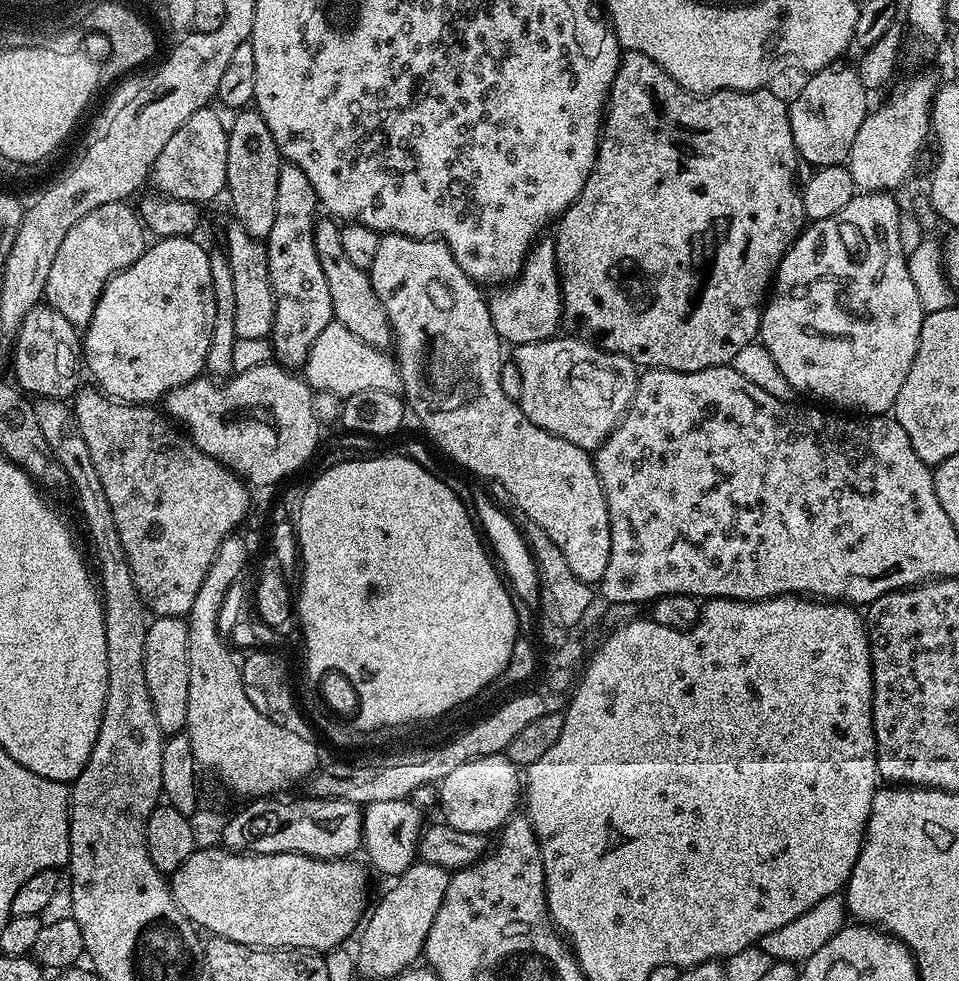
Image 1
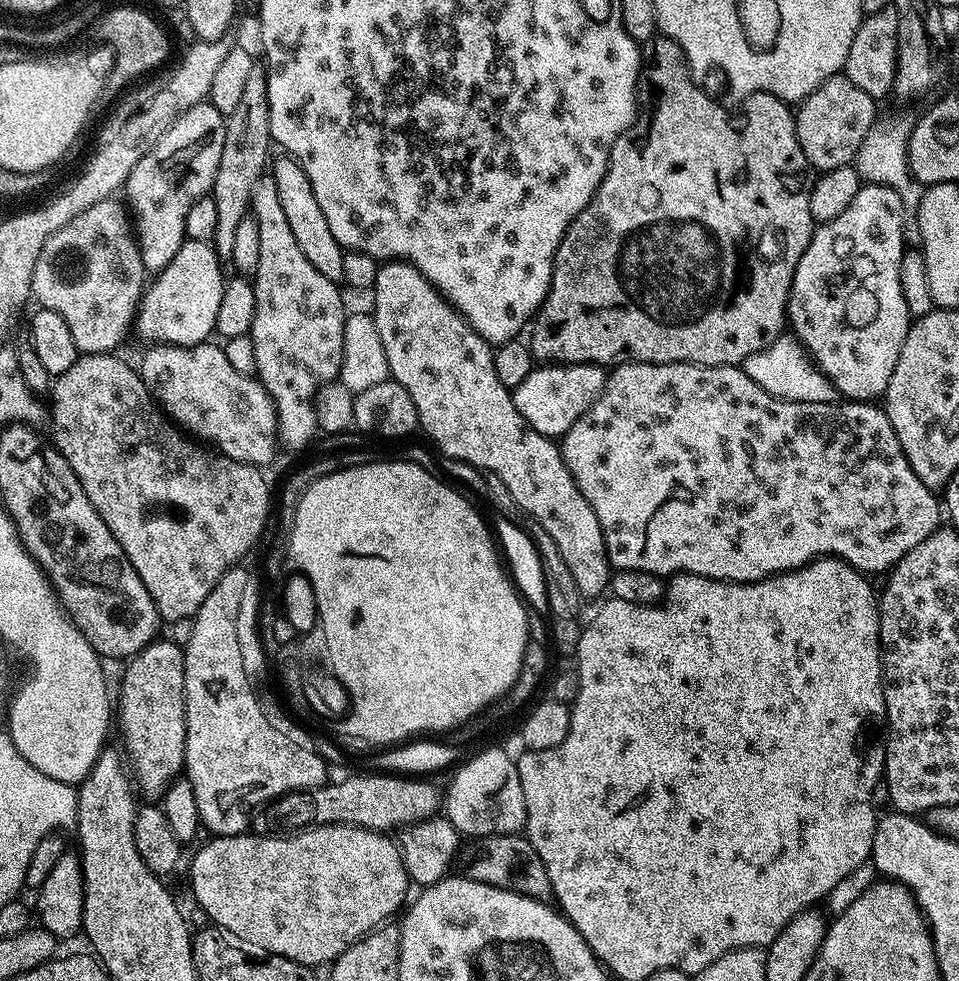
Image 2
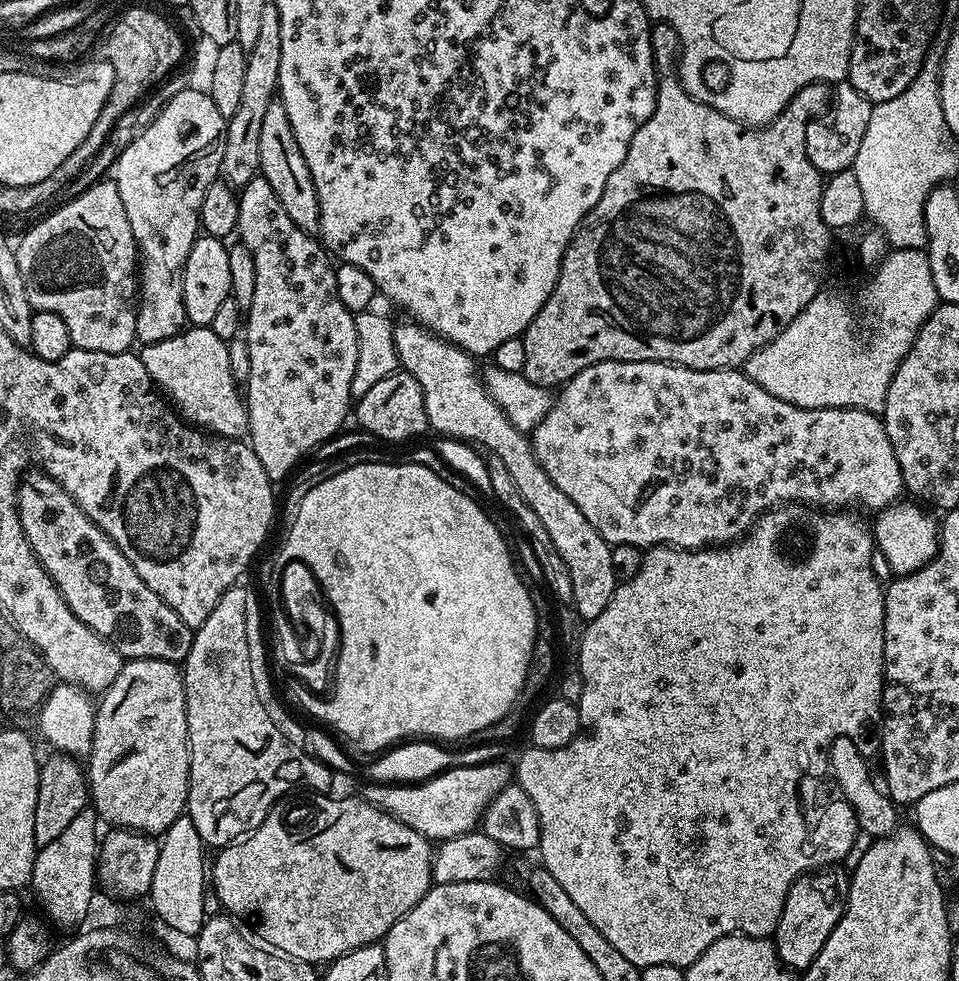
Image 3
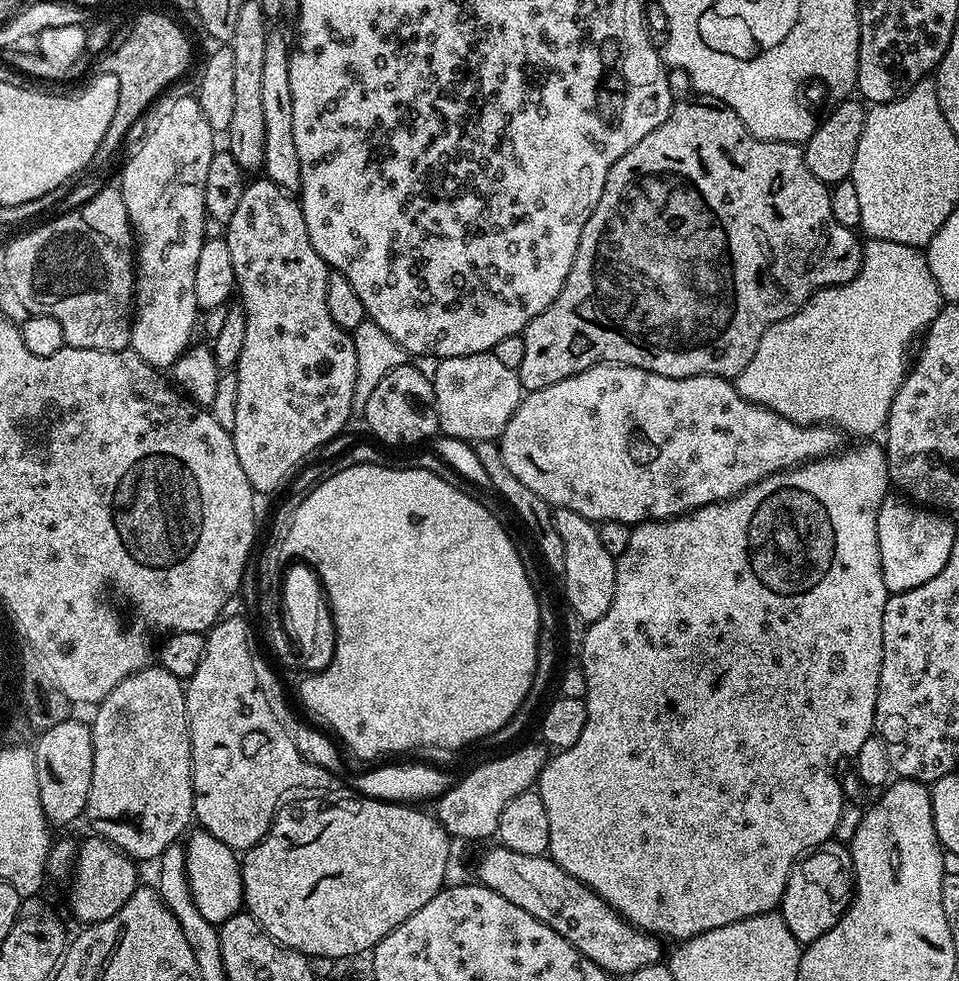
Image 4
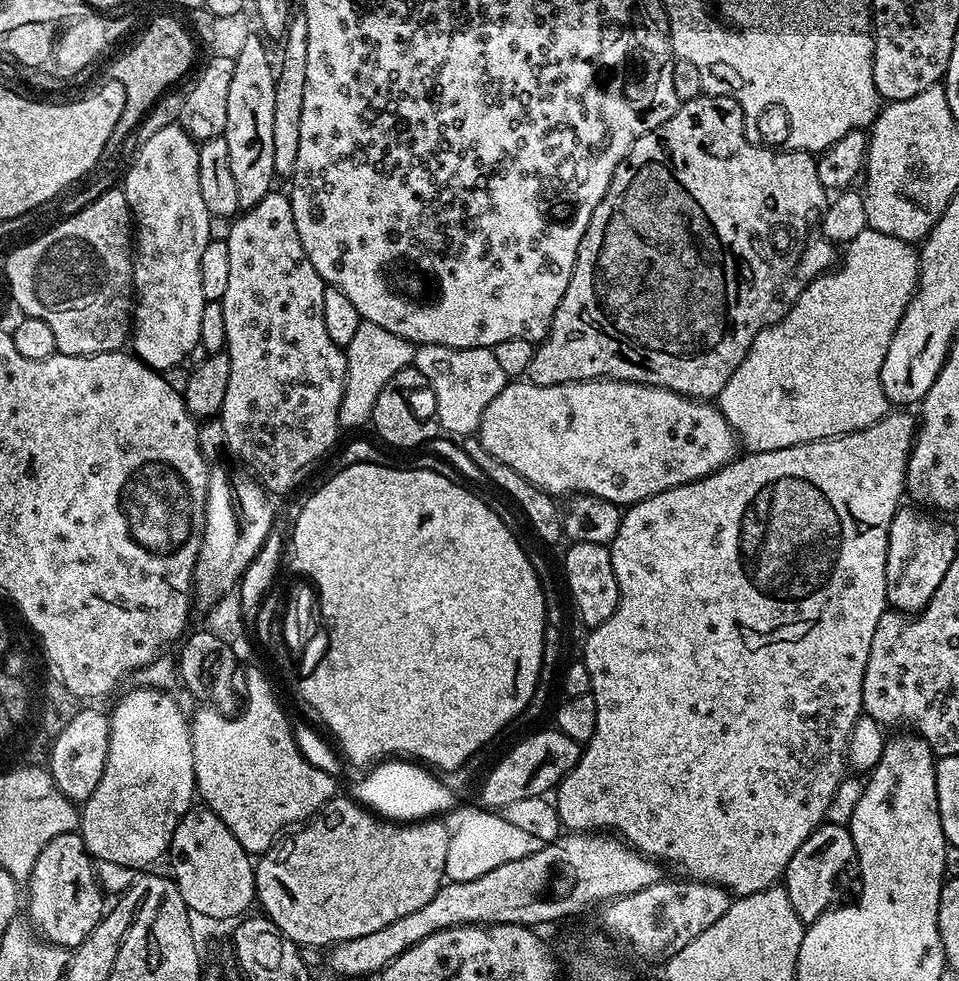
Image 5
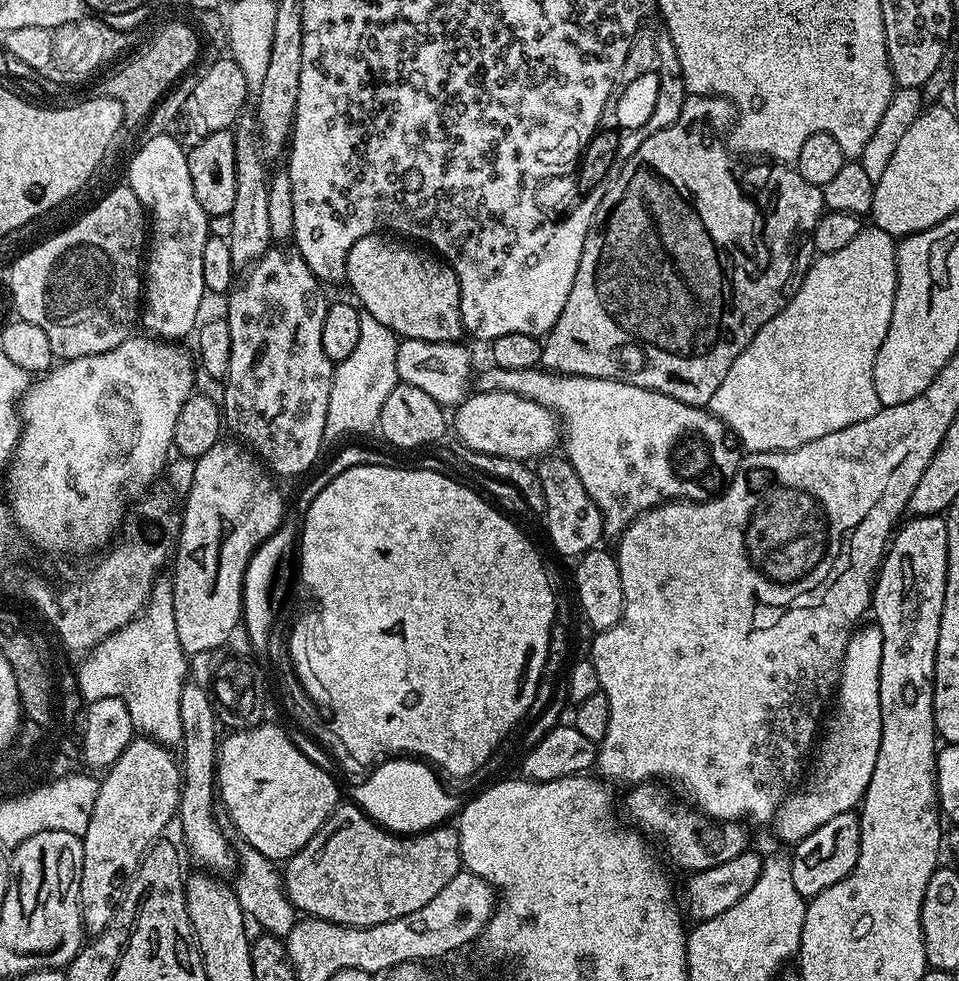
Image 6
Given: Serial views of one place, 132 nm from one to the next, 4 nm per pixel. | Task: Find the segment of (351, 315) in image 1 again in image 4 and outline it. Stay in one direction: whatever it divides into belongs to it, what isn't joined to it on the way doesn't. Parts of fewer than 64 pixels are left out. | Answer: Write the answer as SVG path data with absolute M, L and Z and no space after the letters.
M276 30L266 38L264 68L262 69L262 110L266 121L266 146L262 172L279 188L293 194L300 191L302 170L298 162L298 149L294 142L294 94L290 94L290 40Z

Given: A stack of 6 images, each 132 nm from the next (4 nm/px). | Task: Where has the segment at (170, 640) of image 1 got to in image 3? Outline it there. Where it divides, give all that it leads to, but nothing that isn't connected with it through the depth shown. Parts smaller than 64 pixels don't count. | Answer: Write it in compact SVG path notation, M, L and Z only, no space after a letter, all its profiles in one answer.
M158 658L145 660L129 660L121 663L118 678L102 693L96 708L96 721L92 735L92 749L86 757L86 775L90 789L90 804L96 809L96 814L108 826L130 828L134 832L145 834L163 834L178 817L185 815L188 806L188 771L190 758L188 757L188 719L186 718L186 694L184 693L184 674L179 663Z

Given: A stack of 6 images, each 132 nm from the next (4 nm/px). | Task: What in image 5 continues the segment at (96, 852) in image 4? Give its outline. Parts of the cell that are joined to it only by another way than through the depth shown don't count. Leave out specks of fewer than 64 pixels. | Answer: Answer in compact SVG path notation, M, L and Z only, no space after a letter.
M79 831L67 832L51 840L42 854L38 854L38 862L34 862L34 870L26 881L26 916L31 927L51 944L69 950L79 948L100 925L106 912L104 899L106 896L96 879L92 857Z

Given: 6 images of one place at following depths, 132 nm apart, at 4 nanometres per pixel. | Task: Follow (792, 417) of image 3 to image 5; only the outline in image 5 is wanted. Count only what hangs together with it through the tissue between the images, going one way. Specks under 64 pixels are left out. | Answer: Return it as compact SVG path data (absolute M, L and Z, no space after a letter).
M579 380L558 386L538 386L531 382L509 382L505 384L502 394L498 394L498 398L494 398L494 402L490 402L490 406L486 406L486 414L482 414L482 422L478 429L478 439L482 442L482 446L486 446L486 450L490 450L490 454L494 454L494 458L498 458L498 462L506 462L506 466L510 466L510 470L518 470L518 474L522 474L522 478L526 478L526 482L538 486L544 492L549 492L553 498L561 498L560 496L564 495L567 497L569 494L583 494L609 500L611 504L617 506L636 504L654 494L662 494L674 486L703 480L704 477L712 475L719 468L725 468L727 464L731 464L738 456L736 434L715 403L707 400L694 400L691 396L683 396L677 392L649 384L635 384L629 380Z

